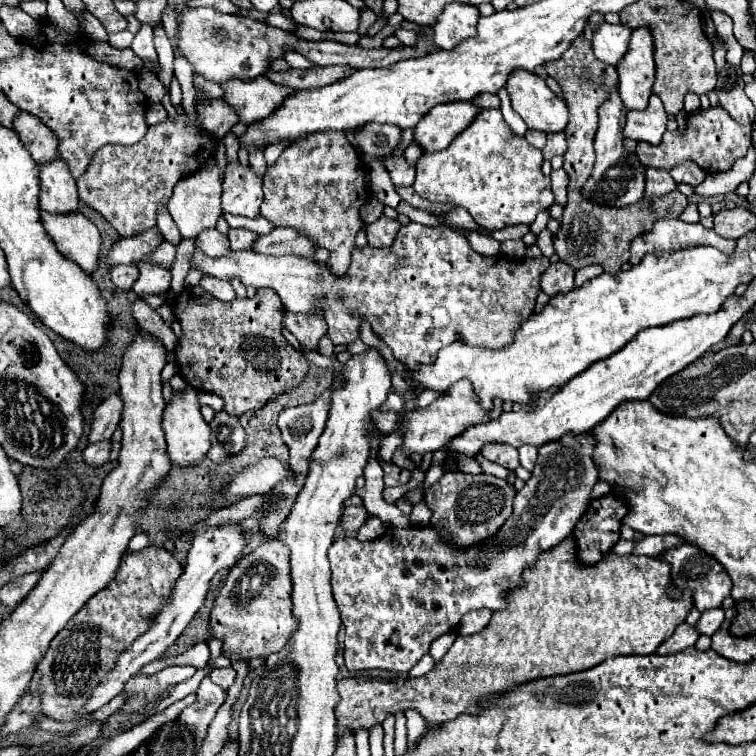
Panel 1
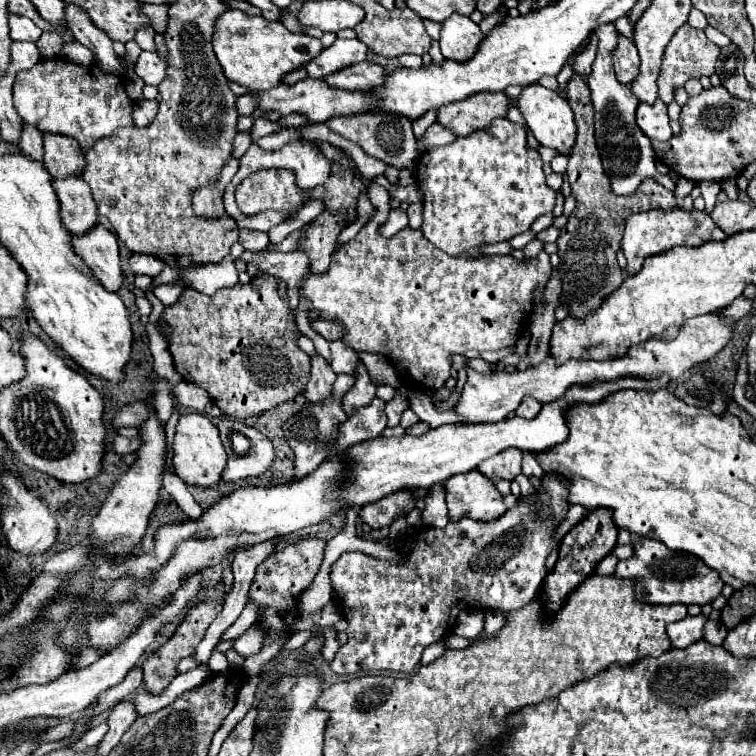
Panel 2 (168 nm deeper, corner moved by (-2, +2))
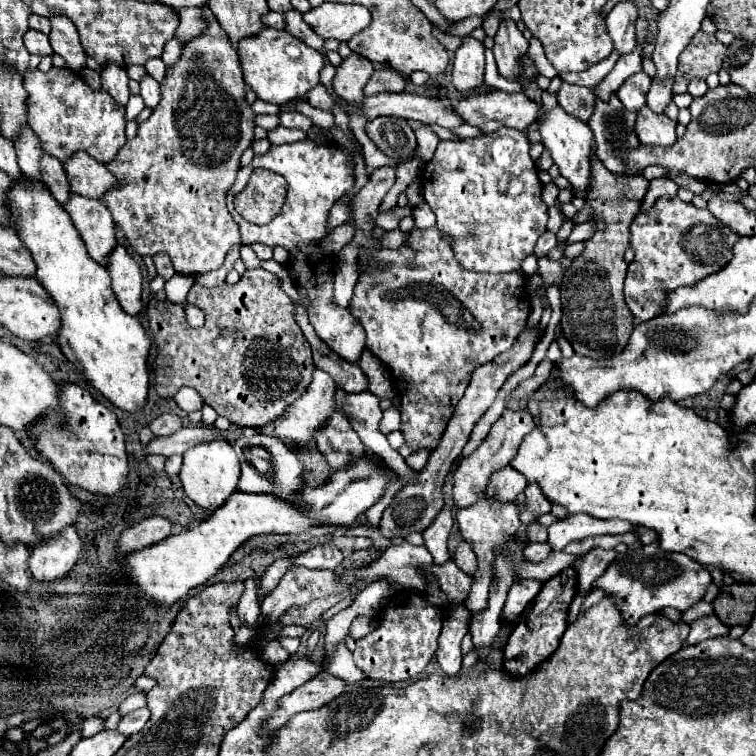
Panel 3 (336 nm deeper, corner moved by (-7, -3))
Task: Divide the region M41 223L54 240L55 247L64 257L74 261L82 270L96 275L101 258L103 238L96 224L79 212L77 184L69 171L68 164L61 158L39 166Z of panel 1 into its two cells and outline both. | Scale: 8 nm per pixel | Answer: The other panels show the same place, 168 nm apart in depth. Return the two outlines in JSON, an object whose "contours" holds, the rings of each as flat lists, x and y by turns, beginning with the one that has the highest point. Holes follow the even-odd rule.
{"contours":[[[61,158,39,166,40,209,53,215,79,212,77,184]],[[41,211,41,223,64,257,74,261,82,270,96,275,101,258,103,238,96,224,82,213,53,215]]]}

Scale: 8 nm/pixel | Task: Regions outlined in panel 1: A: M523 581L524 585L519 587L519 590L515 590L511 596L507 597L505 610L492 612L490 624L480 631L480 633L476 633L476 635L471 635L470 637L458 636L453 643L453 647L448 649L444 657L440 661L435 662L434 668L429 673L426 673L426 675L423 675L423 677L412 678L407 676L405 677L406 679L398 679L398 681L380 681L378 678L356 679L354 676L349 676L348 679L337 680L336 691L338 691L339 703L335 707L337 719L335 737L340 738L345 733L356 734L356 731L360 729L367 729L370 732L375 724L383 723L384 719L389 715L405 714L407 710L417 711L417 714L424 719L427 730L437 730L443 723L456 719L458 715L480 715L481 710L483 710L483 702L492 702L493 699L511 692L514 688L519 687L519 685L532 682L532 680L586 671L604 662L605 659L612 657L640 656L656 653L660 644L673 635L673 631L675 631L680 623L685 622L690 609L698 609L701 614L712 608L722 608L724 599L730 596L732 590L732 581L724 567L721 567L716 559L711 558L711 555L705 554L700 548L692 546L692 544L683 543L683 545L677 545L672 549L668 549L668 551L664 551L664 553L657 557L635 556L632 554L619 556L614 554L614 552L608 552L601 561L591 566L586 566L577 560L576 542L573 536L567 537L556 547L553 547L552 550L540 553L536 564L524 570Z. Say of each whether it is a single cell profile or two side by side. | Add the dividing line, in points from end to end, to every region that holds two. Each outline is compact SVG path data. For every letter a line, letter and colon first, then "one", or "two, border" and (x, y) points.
A: two, border (659, 556), (670, 567), (671, 584), (665, 594), (675, 599), (686, 590), (693, 607)

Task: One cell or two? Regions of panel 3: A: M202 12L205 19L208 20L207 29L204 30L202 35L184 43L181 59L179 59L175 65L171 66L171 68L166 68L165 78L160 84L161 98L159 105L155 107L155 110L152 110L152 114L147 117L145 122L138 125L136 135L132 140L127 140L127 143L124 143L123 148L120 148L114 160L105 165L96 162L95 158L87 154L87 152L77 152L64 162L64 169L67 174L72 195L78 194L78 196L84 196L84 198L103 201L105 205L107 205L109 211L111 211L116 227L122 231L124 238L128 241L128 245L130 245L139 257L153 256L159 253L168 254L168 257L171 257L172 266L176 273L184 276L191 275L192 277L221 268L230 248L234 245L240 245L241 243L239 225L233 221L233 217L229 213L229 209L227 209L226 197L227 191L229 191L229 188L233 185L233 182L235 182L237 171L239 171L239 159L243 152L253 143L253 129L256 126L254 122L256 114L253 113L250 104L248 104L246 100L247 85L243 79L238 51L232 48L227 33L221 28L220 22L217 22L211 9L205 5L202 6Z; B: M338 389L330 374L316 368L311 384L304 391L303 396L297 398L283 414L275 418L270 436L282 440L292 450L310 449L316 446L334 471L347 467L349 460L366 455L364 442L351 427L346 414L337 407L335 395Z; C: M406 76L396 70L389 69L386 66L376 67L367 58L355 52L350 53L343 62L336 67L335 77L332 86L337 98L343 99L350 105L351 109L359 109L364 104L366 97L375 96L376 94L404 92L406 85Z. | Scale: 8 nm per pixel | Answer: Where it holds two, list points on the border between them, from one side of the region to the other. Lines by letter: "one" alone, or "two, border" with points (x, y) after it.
A: two, border (107, 165), (106, 167), (115, 179), (115, 185), (104, 195), (103, 200)
B: two, border (338, 410), (326, 420), (326, 424), (315, 434), (315, 445)
C: two, border (375, 66), (362, 89), (366, 96)

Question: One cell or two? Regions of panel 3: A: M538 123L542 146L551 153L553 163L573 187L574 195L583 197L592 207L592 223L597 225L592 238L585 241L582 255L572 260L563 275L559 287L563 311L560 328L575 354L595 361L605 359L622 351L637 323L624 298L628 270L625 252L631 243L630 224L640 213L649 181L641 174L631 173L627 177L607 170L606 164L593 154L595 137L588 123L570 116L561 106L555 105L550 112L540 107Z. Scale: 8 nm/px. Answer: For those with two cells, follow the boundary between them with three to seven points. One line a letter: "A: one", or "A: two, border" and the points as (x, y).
A: two, border (593, 154), (590, 157), (591, 179), (586, 198)

